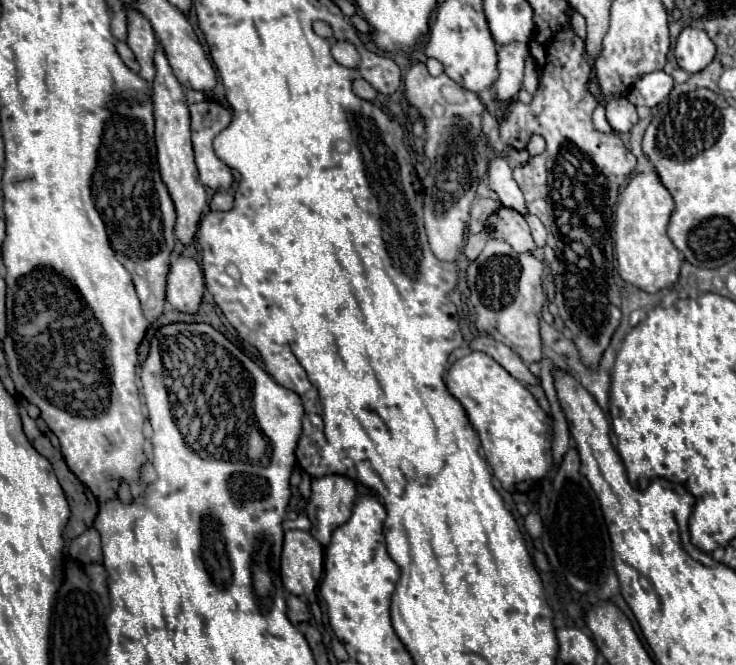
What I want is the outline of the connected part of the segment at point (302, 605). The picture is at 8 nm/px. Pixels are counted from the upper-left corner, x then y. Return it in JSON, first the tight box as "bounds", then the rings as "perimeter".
{"bounds":[286,596,310,624],"perimeter":[[[288,596],[286,600],[286,606],[288,606],[288,620],[292,624],[300,624],[300,622],[308,622],[310,620],[310,610],[306,606],[306,602],[298,596]]]}

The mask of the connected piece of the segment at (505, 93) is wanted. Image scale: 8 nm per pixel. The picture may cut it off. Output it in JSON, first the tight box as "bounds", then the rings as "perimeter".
{"bounds":[496,42,530,100],"perimeter":[[[510,42],[498,48],[498,82],[496,82],[496,94],[502,100],[516,98],[520,86],[522,86],[522,74],[524,74],[524,60],[530,54],[528,44]]]}

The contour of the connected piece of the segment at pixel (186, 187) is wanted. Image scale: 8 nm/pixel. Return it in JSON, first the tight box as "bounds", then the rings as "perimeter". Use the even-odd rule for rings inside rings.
{"bounds":[152,48,206,246],"perimeter":[[[160,48],[154,56],[154,64],[156,64],[156,78],[152,84],[152,102],[154,102],[154,118],[156,118],[156,148],[158,148],[156,158],[158,158],[162,182],[166,184],[172,196],[172,202],[176,206],[176,214],[178,214],[174,234],[182,244],[190,246],[194,242],[202,212],[206,208],[206,190],[198,178],[198,168],[196,168],[194,154],[192,154],[190,112],[188,112],[188,104],[184,102],[186,98],[184,90],[178,78],[174,76],[172,68],[168,66],[168,60],[164,58],[164,52]]]}

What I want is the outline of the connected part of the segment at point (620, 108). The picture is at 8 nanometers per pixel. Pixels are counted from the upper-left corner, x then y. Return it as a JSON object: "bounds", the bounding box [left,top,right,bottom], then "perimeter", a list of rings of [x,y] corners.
{"bounds":[606,96,638,134],"perimeter":[[[624,96],[618,100],[608,100],[606,102],[606,120],[614,132],[618,132],[618,134],[628,132],[638,122],[636,106]]]}

